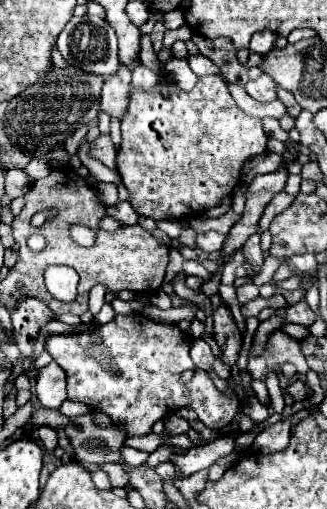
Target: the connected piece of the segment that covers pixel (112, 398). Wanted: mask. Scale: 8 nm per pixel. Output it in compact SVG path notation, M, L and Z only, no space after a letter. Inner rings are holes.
M137 313L115 315L91 333L49 335L45 341L53 361L67 373L69 399L87 403L91 409L107 413L113 421L125 421L129 435L149 435L155 421L181 407L193 409L209 429L227 427L239 411L233 383L229 381L229 393L217 391L213 379L193 365L189 345L191 339L177 325L159 323ZM187 369L195 371L195 375L185 387L179 377Z

